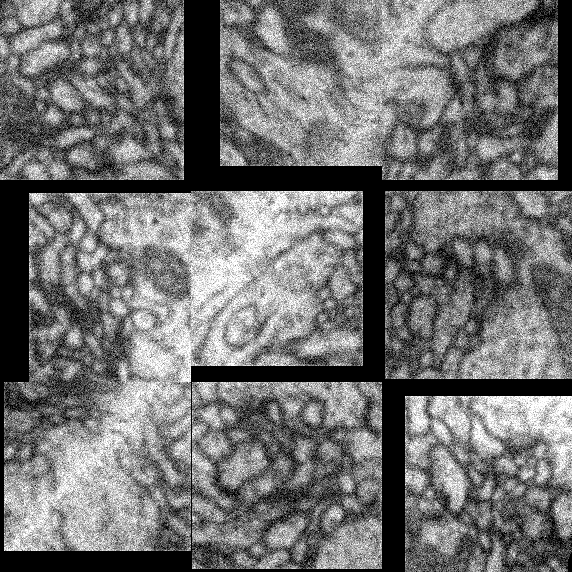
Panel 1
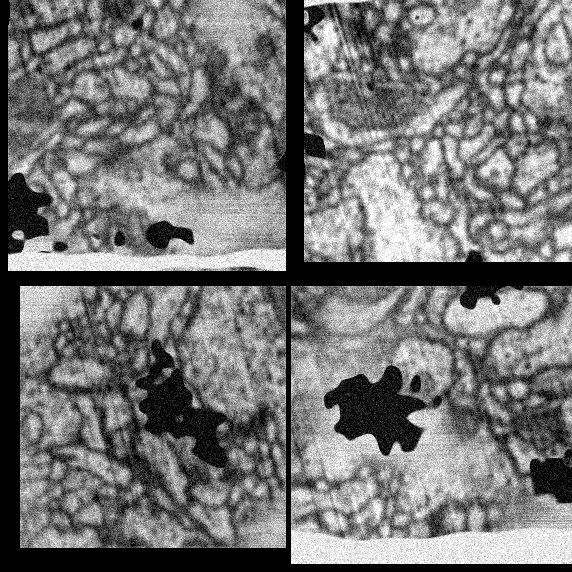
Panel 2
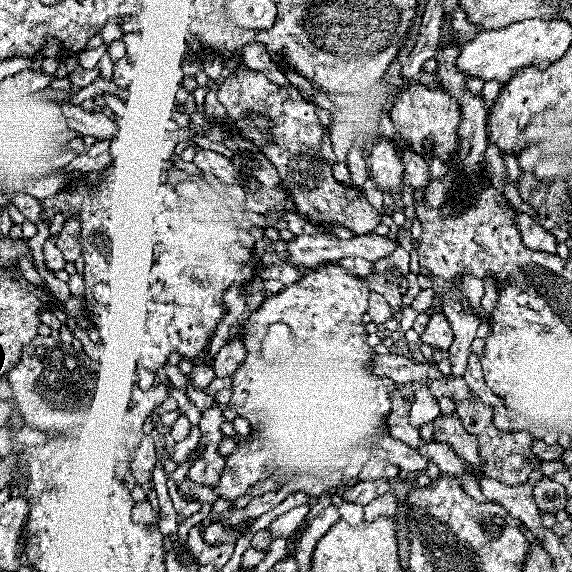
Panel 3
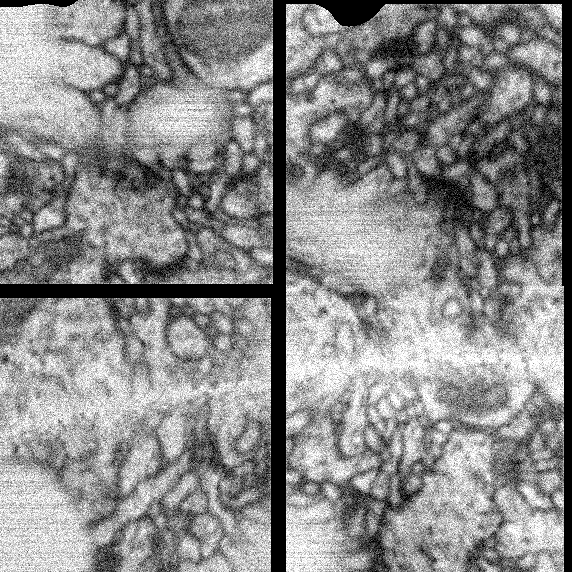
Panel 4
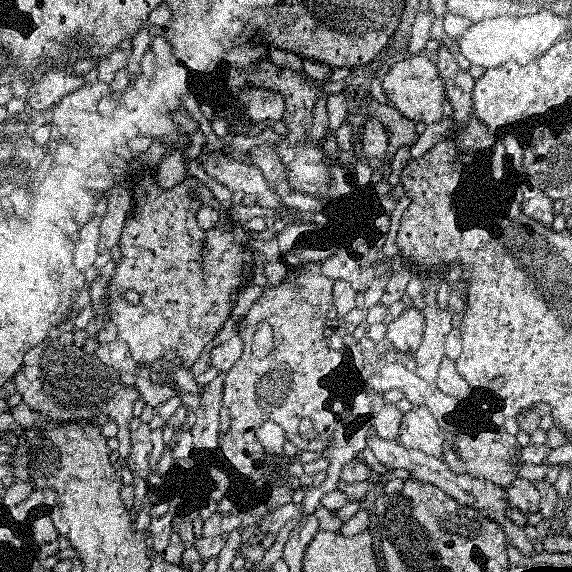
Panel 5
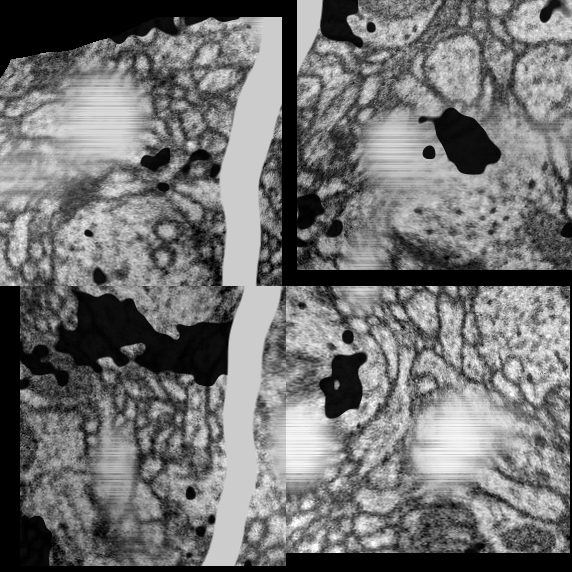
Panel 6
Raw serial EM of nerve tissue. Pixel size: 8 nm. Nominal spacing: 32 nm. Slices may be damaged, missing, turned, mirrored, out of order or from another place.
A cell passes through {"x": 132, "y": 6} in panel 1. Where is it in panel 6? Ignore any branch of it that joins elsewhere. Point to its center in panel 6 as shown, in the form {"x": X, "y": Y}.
{"x": 142, "y": 62}

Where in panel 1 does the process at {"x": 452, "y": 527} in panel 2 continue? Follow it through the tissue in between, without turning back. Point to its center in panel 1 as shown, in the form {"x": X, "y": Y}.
{"x": 463, "y": 253}

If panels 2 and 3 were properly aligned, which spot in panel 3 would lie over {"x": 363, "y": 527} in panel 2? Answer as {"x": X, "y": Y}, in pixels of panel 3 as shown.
{"x": 392, "y": 273}

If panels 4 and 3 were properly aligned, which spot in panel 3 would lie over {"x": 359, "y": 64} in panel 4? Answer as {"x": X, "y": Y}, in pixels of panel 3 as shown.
{"x": 228, "y": 64}

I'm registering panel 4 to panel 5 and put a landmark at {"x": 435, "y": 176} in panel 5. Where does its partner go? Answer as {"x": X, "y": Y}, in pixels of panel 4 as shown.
{"x": 146, "y": 191}

